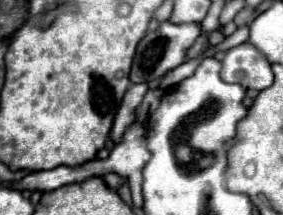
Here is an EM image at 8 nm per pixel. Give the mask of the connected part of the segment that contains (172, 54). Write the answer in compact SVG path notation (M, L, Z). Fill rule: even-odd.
M168 20L162 22L156 32L148 32L140 40L136 56L134 56L132 72L130 72L130 82L132 84L144 82L150 88L158 88L158 84L164 78L164 74L184 62L184 56L186 56L188 48L194 44L194 40L198 36L200 36L200 26L198 24L170 24Z

